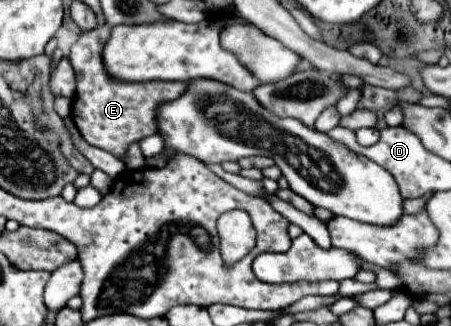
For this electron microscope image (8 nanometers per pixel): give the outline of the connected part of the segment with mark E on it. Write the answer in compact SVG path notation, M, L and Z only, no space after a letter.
M95 28L91 32L83 32L79 40L73 44L69 60L77 80L77 92L71 104L71 120L75 122L79 134L101 150L111 152L121 158L129 144L139 142L157 132L157 108L165 102L177 100L185 94L187 82L121 82L107 74L103 66L103 46L109 40L111 28Z

